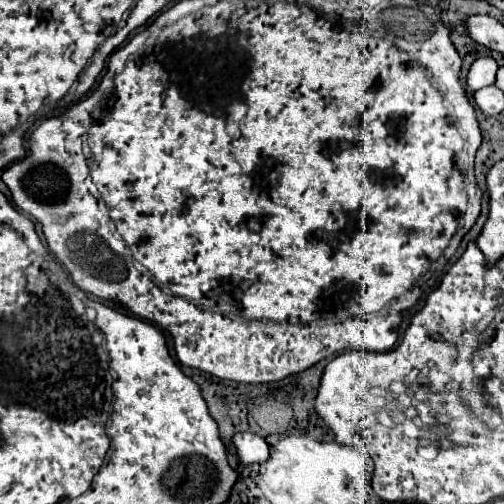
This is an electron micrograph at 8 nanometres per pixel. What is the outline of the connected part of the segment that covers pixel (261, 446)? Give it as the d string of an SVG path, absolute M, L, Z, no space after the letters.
M244 431L234 435L234 445L238 449L238 457L242 463L262 463L268 459L268 443L264 437Z

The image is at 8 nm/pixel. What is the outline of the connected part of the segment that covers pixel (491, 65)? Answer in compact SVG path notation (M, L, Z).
M480 57L472 63L470 71L468 71L468 85L478 91L482 87L490 87L496 81L496 69L498 63L492 57Z

